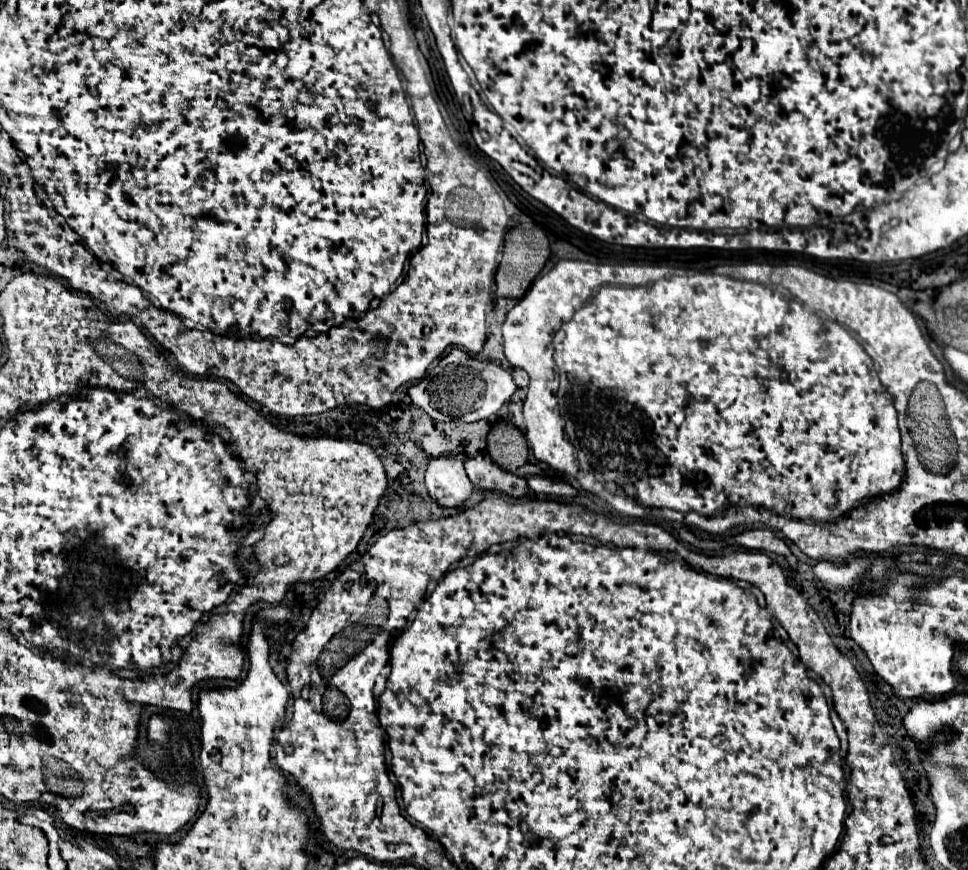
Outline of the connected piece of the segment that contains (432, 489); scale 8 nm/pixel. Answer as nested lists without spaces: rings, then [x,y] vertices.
[[[457,457],[433,459],[425,473],[425,485],[431,499],[441,507],[459,507],[473,493],[473,485],[463,469],[463,461]]]

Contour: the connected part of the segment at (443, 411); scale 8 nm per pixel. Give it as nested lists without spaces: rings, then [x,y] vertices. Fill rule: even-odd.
[[[451,349],[421,381],[409,387],[411,401],[421,407],[435,421],[481,421],[493,419],[503,405],[507,405],[515,393],[517,385],[511,373],[491,361],[479,361],[467,351]]]

